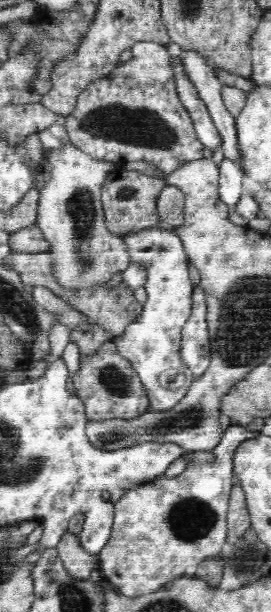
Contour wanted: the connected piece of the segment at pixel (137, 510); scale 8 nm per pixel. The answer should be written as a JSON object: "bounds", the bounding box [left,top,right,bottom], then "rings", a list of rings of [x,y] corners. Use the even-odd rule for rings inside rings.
{"bounds":[97,422,255,596],"rings":[[[231,422],[211,451],[211,460],[193,458],[180,475],[163,476],[134,486],[118,498],[108,543],[97,553],[100,573],[107,575],[124,595],[140,596],[158,591],[181,577],[191,564],[198,565],[212,555],[221,555],[228,535],[227,513],[234,483],[235,451],[243,441],[255,436],[245,426]]]}

